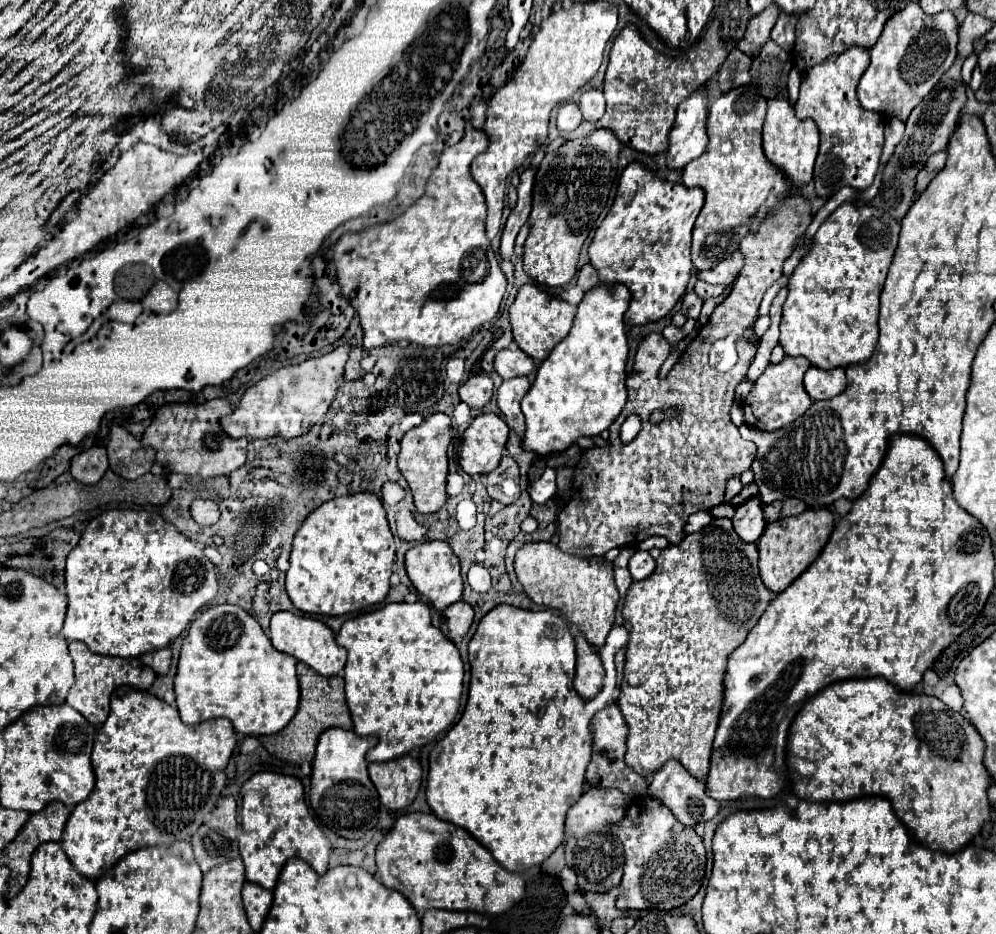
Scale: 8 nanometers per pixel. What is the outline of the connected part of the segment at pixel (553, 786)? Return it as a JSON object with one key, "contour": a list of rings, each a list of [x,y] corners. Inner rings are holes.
{"contour":[[[507,604],[495,606],[491,612],[487,612],[481,618],[481,622],[479,622],[479,626],[477,626],[477,630],[469,642],[469,662],[471,662],[471,686],[469,686],[467,706],[463,710],[461,720],[433,746],[433,750],[429,754],[429,776],[427,776],[425,796],[427,796],[427,802],[431,806],[431,812],[437,818],[451,822],[459,828],[465,828],[509,872],[525,872],[531,866],[543,864],[565,838],[565,816],[567,816],[567,810],[581,798],[583,782],[585,782],[585,768],[591,760],[589,724],[591,724],[591,718],[595,716],[595,712],[605,708],[609,702],[585,702],[575,692],[575,688],[573,688],[573,676],[575,676],[575,670],[573,670],[575,668],[573,636],[569,632],[567,622],[551,610],[531,612],[531,610],[521,610],[521,608],[507,606]]]}

